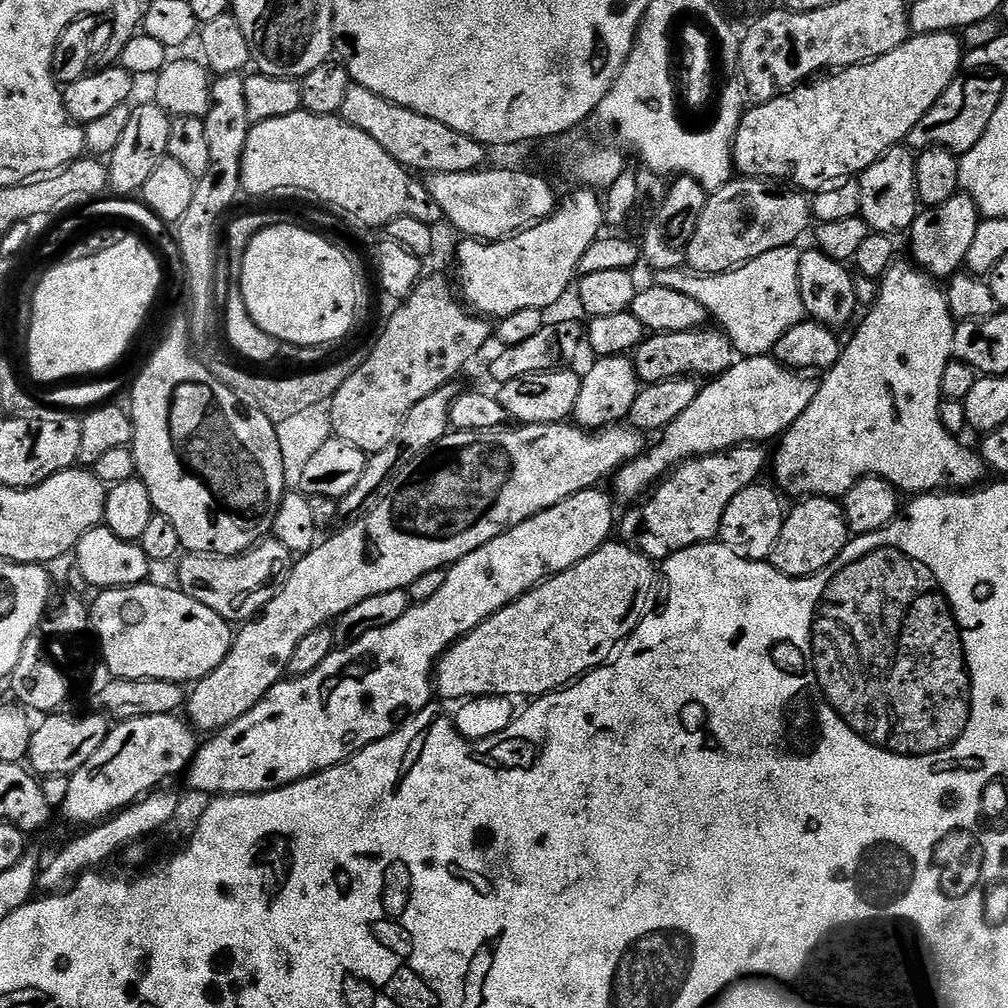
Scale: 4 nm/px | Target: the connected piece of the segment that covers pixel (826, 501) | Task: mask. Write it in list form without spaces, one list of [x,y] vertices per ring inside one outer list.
[[[810,496],[793,504],[796,505],[792,510],[790,508],[784,517],[784,525],[781,534],[778,535],[777,544],[773,546],[770,563],[773,568],[777,568],[779,572],[787,576],[813,576],[815,572],[820,572],[826,566],[830,566],[830,562],[834,562],[838,554],[842,554],[842,550],[850,539],[848,523],[844,517],[843,507],[831,496]]]

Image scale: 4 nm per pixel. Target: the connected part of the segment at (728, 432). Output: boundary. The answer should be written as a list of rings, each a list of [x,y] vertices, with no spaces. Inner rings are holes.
[[[771,355],[737,359],[736,365],[730,371],[709,379],[701,387],[694,402],[690,402],[690,406],[686,406],[686,410],[682,410],[682,414],[678,414],[678,418],[674,418],[674,422],[670,422],[667,428],[663,429],[664,441],[661,444],[656,444],[653,448],[651,445],[643,454],[633,457],[632,460],[616,469],[614,473],[614,479],[616,479],[615,499],[617,501],[632,500],[628,502],[639,501],[649,489],[659,484],[677,464],[683,464],[684,461],[690,460],[694,456],[708,456],[712,452],[725,452],[726,449],[733,448],[735,444],[754,444],[768,442],[764,440],[772,439],[775,441],[795,420],[802,418],[802,410],[806,410],[806,406],[810,406],[816,393],[817,381],[811,380],[808,376],[811,375],[779,364],[772,359]]]

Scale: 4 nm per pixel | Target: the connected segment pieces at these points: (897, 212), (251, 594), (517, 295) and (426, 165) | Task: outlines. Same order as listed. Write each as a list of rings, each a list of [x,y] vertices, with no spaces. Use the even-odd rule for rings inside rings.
[[[897,146],[882,154],[882,158],[859,173],[860,216],[872,232],[885,234],[907,233],[916,221],[918,201],[916,199],[916,156],[913,149]]]
[[[265,538],[246,552],[237,556],[211,556],[208,552],[189,552],[179,557],[176,580],[181,592],[185,592],[194,602],[210,606],[229,622],[247,622],[276,596],[276,591],[284,585],[284,580],[292,571],[294,553],[286,550],[282,542],[275,538]]]
[[[584,186],[579,190],[581,192],[576,192],[573,196],[566,197],[565,200],[563,197],[562,205],[557,207],[556,211],[553,212],[552,215],[547,216],[544,220],[540,221],[539,224],[534,224],[531,228],[526,228],[522,232],[517,232],[514,236],[507,236],[505,240],[485,242],[482,240],[464,238],[459,241],[461,244],[460,249],[456,252],[456,276],[460,279],[461,290],[464,291],[464,296],[462,295],[463,303],[467,305],[473,313],[479,314],[484,318],[499,318],[501,316],[515,314],[517,310],[534,310],[535,308],[549,310],[548,308],[554,307],[555,304],[567,294],[567,292],[569,295],[570,289],[573,287],[574,281],[578,276],[582,254],[586,254],[586,250],[590,250],[590,246],[593,242],[601,239],[602,231],[600,232],[600,228],[603,229],[605,227],[604,206],[601,197],[599,195],[596,197],[595,195],[597,195],[597,193],[593,191],[591,187]]]
[[[353,82],[350,90],[346,90],[338,115],[350,126],[370,134],[370,138],[390,154],[390,158],[413,173],[474,172],[485,167],[485,145],[474,138],[466,138],[466,134],[458,134],[458,130],[450,130],[450,126],[442,126],[442,122],[434,122],[434,118],[426,118],[414,110],[398,106],[374,94],[374,90],[366,90],[366,86],[361,84]]]

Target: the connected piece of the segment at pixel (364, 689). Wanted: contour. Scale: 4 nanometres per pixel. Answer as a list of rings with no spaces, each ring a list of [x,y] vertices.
[[[588,488],[585,492],[576,492],[570,498],[566,498],[562,502],[558,502],[554,506],[526,518],[526,522],[508,528],[502,534],[498,534],[498,538],[488,540],[486,546],[478,546],[478,550],[466,554],[466,558],[462,558],[457,564],[451,565],[446,571],[446,582],[442,582],[442,586],[438,586],[438,590],[434,594],[430,594],[430,598],[409,606],[406,614],[402,614],[402,618],[398,618],[398,622],[390,622],[382,628],[372,628],[362,638],[345,643],[341,647],[344,648],[341,652],[340,649],[332,651],[326,658],[326,662],[322,662],[322,666],[318,666],[310,674],[281,679],[280,683],[275,684],[249,712],[242,714],[242,718],[238,718],[234,723],[215,733],[211,738],[205,739],[208,741],[205,744],[203,741],[197,747],[196,755],[192,757],[192,763],[186,769],[189,786],[196,792],[212,792],[208,794],[223,794],[226,796],[239,796],[241,792],[269,792],[275,788],[285,788],[288,784],[297,784],[297,782],[305,780],[308,776],[314,776],[318,772],[324,772],[327,768],[333,768],[335,764],[344,763],[348,757],[356,755],[366,746],[370,746],[396,731],[397,728],[403,725],[405,720],[415,716],[416,713],[433,703],[434,669],[445,650],[452,647],[457,640],[462,639],[466,634],[473,632],[479,624],[486,622],[486,618],[490,618],[498,610],[502,610],[507,604],[514,602],[519,596],[525,596],[536,585],[544,583],[548,577],[570,570],[578,562],[590,558],[590,554],[594,554],[594,550],[598,550],[603,544],[609,543],[611,536],[608,535],[611,532],[613,535],[618,516],[617,513],[612,513],[613,497],[609,493],[608,497],[606,493],[600,491],[596,488]]]

